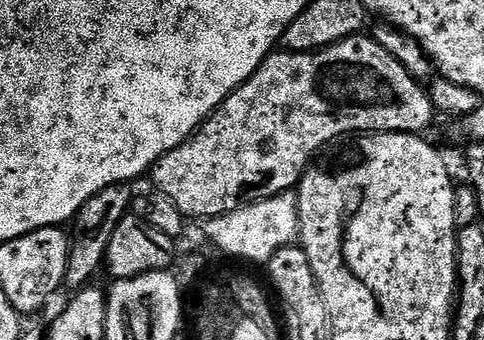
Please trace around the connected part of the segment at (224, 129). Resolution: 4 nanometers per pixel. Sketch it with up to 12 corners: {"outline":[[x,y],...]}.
{"outline":[[375,42],[272,51],[149,170],[184,218],[294,190],[328,143],[414,133]]}

